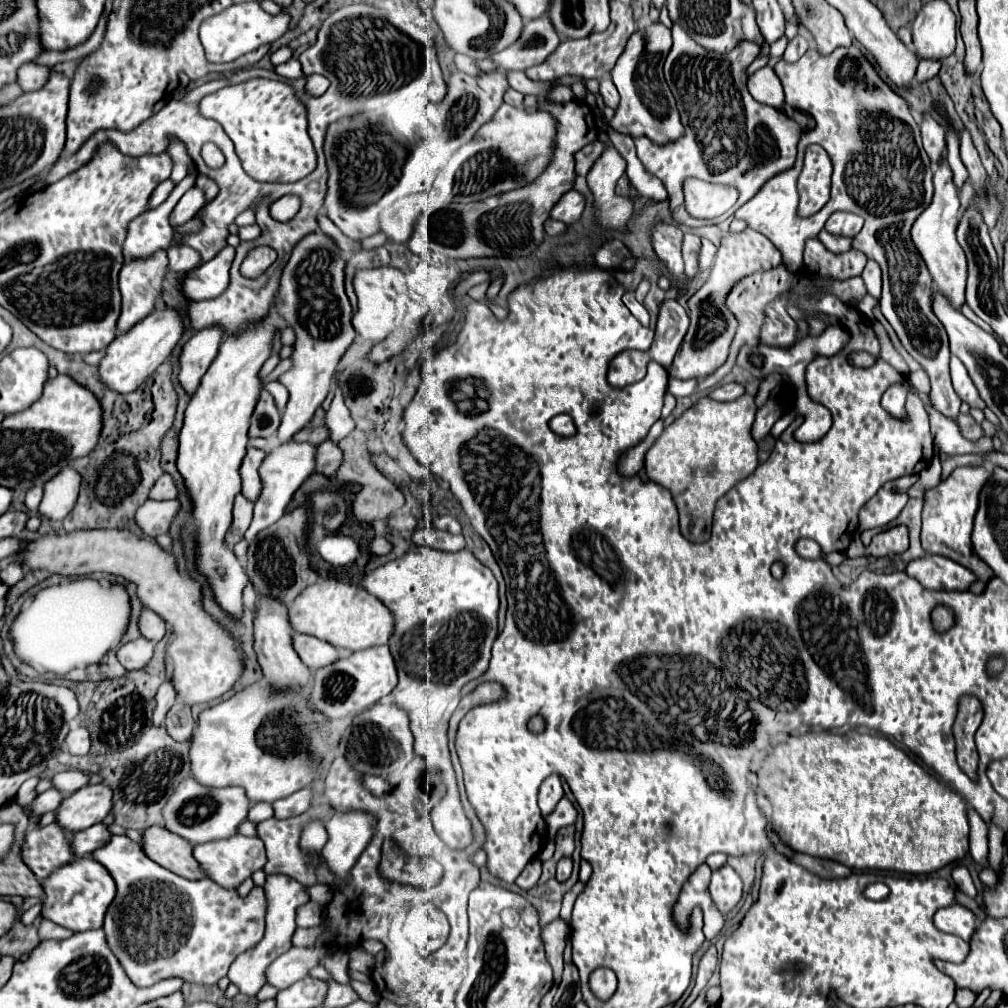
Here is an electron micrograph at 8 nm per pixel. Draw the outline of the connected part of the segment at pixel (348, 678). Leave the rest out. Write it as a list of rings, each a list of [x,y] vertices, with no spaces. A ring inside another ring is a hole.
[[[387,645],[355,651],[349,657],[341,657],[331,665],[325,665],[313,673],[311,691],[309,691],[309,709],[325,715],[327,719],[341,719],[351,713],[359,713],[365,707],[371,707],[381,697],[389,695],[397,685],[397,673],[393,657]]]

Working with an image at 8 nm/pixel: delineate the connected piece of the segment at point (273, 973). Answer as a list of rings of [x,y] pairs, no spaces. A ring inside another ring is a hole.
[[[291,947],[289,951],[281,953],[267,969],[265,969],[265,979],[269,985],[277,989],[285,989],[291,985],[291,981],[299,981],[307,977],[309,969],[317,967],[319,957],[323,955],[333,955],[325,947],[321,949],[301,949],[301,947]]]

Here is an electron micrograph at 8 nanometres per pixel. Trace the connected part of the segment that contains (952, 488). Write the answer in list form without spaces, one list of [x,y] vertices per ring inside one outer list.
[[[959,467],[939,487],[927,491],[921,529],[921,547],[925,549],[925,553],[943,555],[957,561],[959,565],[971,569],[983,583],[989,583],[993,579],[993,571],[975,555],[971,547],[971,529],[975,509],[979,505],[979,489],[983,487],[983,481],[987,481],[987,477],[989,473],[983,467]]]

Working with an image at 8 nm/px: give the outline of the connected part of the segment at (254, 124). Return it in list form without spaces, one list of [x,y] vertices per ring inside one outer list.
[[[251,79],[239,85],[229,85],[203,97],[199,111],[203,117],[221,123],[235,143],[245,173],[257,181],[291,183],[303,179],[315,169],[315,151],[307,135],[305,109],[287,83]]]

